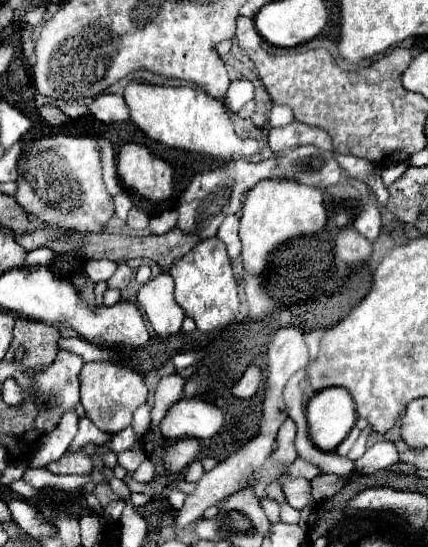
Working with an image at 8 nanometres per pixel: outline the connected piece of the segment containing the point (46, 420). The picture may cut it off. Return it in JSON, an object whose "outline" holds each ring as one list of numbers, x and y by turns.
{"outline":[[59,350,55,362,43,370,43,374,35,374,33,376,33,384,37,388,37,396,45,400,47,408,39,412,39,418,35,422,37,430,41,434,49,434,55,430,55,426,59,424,61,416,65,414,65,410,73,410,79,402,79,372,81,372,81,366,83,366,83,358,77,356,77,354,71,354,67,350]]}

